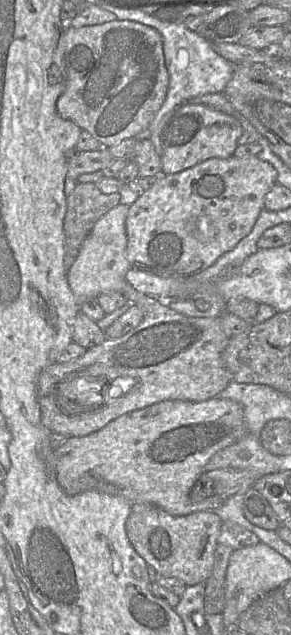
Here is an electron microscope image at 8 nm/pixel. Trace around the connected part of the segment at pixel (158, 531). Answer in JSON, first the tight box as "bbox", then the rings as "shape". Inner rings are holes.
{"bbox":[126,504,222,586],"shape":[[[133,504],[126,521],[126,531],[136,552],[156,573],[178,578],[186,586],[193,586],[205,583],[212,574],[222,522],[214,511],[173,516],[152,504]]]}

